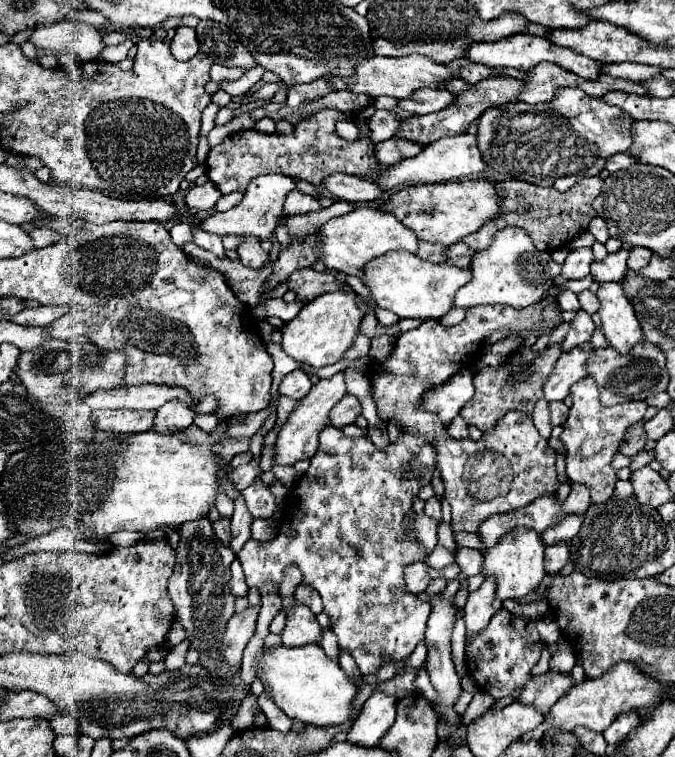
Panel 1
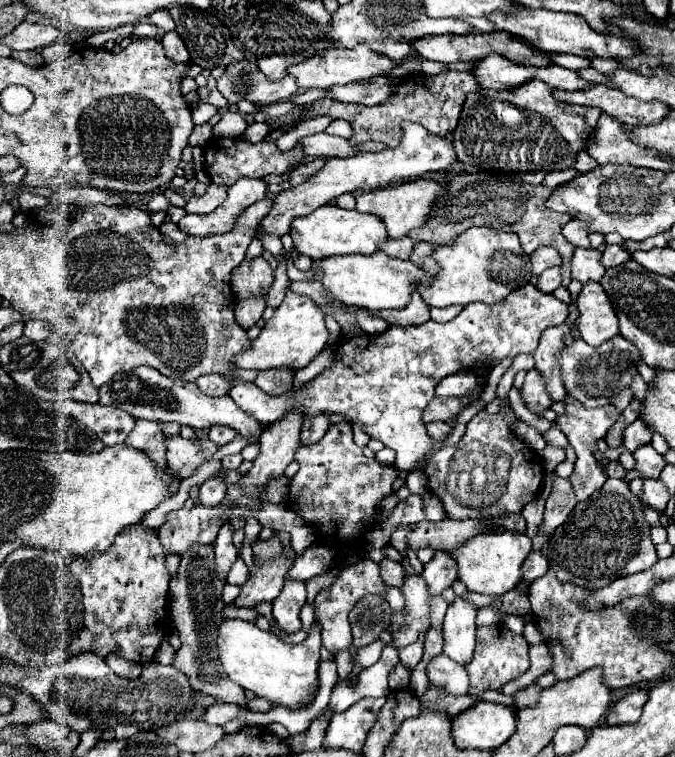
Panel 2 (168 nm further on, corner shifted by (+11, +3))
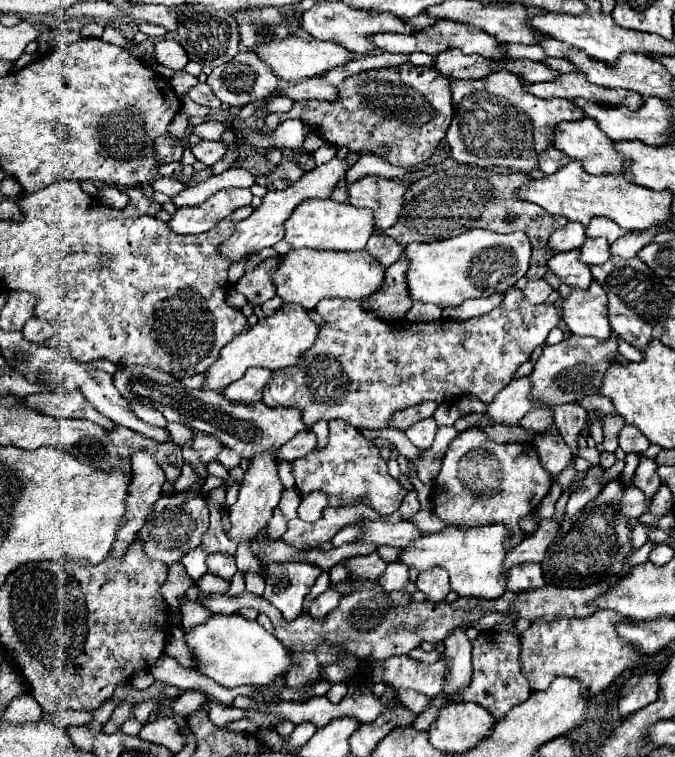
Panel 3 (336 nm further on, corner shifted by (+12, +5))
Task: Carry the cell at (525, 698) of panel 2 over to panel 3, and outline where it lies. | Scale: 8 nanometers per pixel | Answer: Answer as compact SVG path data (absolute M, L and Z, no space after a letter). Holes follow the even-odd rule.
M482 631L472 641L472 679L458 691L456 701L472 701L486 707L496 719L502 719L514 705L530 697L530 687L520 669L520 639L510 631Z

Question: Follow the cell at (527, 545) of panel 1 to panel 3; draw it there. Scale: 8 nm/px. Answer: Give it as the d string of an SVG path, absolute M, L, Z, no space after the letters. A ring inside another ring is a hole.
M492 523L484 527L446 527L438 533L430 533L410 543L410 547L400 551L400 561L418 571L432 567L444 567L450 575L452 591L458 595L478 597L478 599L498 599L506 591L508 573L504 573L506 547L504 541L510 539L510 531L502 523Z

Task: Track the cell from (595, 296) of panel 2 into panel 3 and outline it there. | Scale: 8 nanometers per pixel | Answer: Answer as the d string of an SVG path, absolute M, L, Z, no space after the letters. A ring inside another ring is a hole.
M592 281L588 289L572 289L570 297L560 303L560 309L564 323L572 333L600 341L612 335L608 321L608 299L598 281Z

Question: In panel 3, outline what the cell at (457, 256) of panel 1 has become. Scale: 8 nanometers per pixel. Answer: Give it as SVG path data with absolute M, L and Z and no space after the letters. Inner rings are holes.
M402 257L398 263L386 269L386 281L374 297L362 301L362 307L374 309L382 319L404 319L404 313L413 305L406 282L410 261Z

